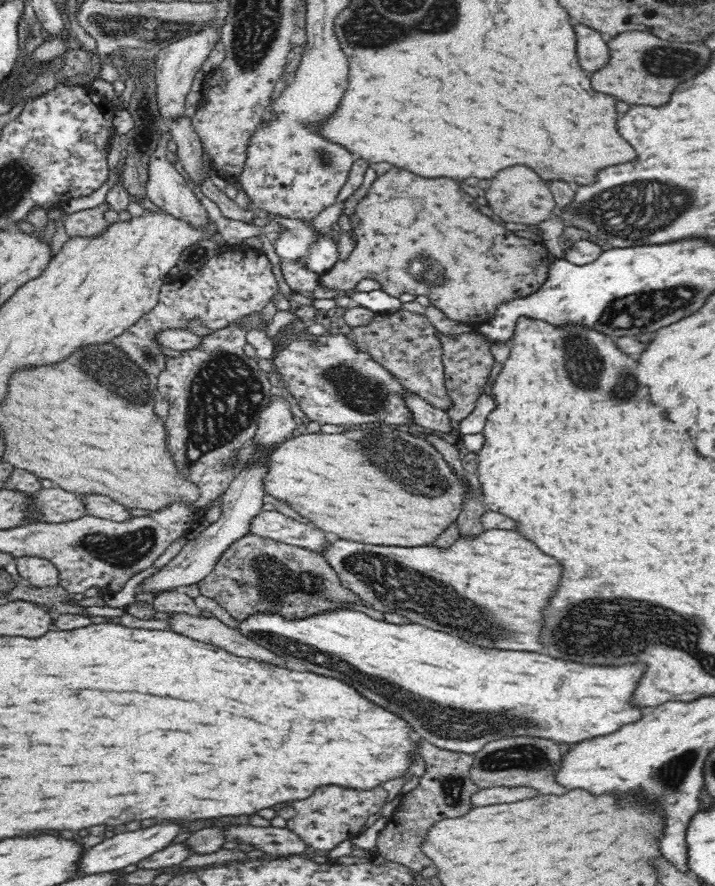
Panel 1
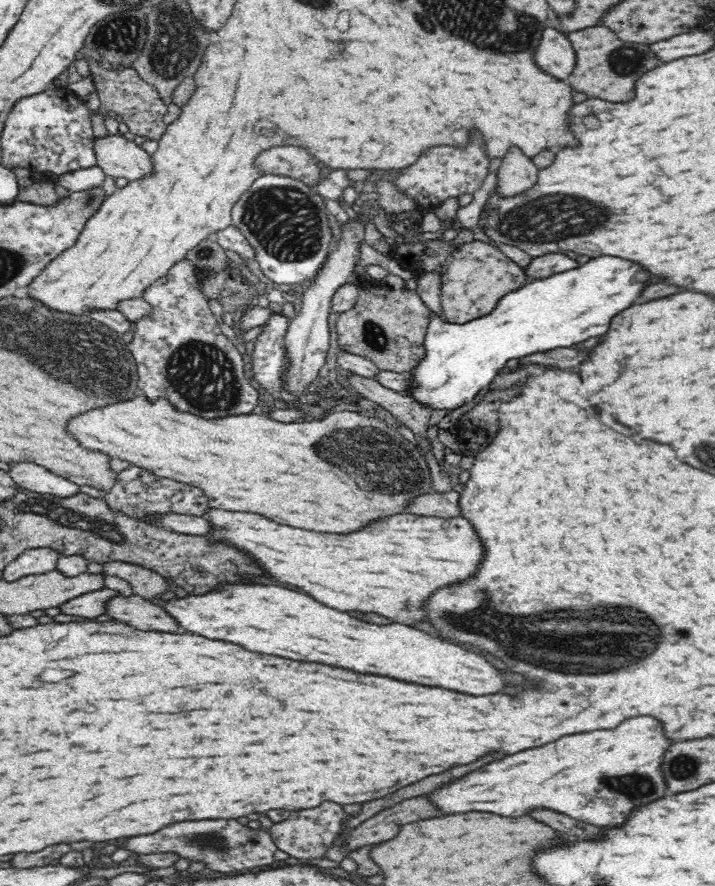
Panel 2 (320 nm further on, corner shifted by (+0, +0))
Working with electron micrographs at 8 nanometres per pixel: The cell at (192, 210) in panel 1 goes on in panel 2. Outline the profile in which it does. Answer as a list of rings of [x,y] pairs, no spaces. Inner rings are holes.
[[[106,134],[91,139],[98,166],[114,178],[138,180],[152,172],[150,154],[139,145],[139,140],[127,140],[121,135]]]

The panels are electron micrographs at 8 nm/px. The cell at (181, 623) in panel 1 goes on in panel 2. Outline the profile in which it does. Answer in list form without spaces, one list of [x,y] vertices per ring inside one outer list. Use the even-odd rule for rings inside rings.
[[[138,595],[112,596],[104,602],[104,613],[114,620],[136,626],[138,630],[178,632],[178,624],[166,614],[162,607],[154,605],[147,598]]]

